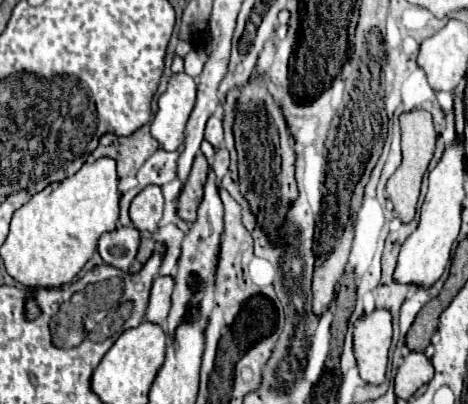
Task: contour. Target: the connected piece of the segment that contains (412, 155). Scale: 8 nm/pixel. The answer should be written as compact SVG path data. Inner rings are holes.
M410 110L400 114L400 128L402 128L402 164L400 168L388 178L386 192L388 198L394 204L394 210L402 222L412 222L416 216L418 196L420 196L420 182L424 172L428 170L428 164L434 156L434 144L436 144L436 132L432 124L432 114L426 110Z

